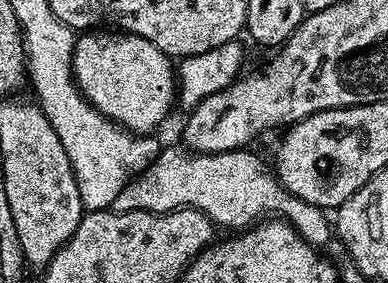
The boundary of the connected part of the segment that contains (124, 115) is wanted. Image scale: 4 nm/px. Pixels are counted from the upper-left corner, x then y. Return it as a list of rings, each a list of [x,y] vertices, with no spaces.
[[[87,30],[76,39],[73,58],[71,59],[71,73],[75,76],[75,84],[83,93],[83,97],[95,107],[98,112],[105,114],[122,128],[128,128],[136,134],[151,134],[155,127],[171,112],[171,103],[177,100],[177,68],[172,57],[157,50],[153,42],[131,32],[116,31],[111,36],[98,36],[95,30]]]

